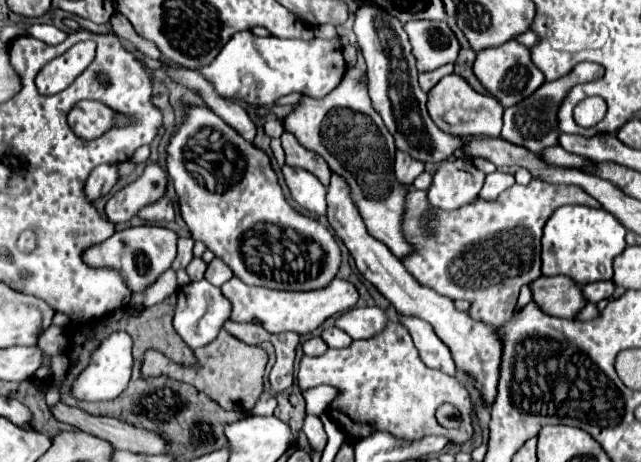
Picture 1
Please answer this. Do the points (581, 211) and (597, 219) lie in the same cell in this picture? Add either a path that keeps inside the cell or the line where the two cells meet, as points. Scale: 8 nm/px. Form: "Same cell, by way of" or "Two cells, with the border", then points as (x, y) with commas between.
Same cell, by way of (589, 216)

